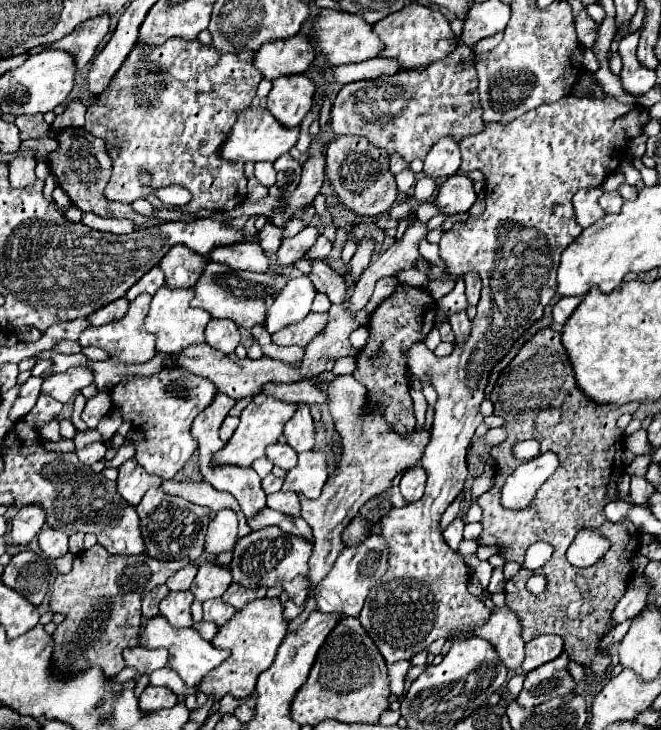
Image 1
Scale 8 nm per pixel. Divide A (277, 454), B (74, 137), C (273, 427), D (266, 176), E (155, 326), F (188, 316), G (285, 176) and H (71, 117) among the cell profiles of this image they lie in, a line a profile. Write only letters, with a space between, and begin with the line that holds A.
A
B
C
D
E F
G
H

